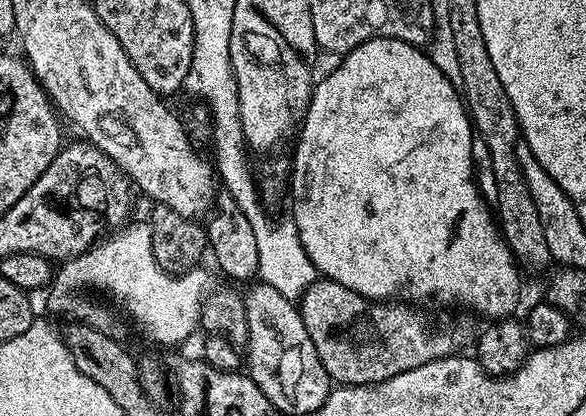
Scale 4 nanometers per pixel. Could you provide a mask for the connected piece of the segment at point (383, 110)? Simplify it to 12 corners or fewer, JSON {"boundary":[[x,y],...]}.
{"boundary":[[374,36],[288,176],[325,279],[509,317],[460,92]]}

